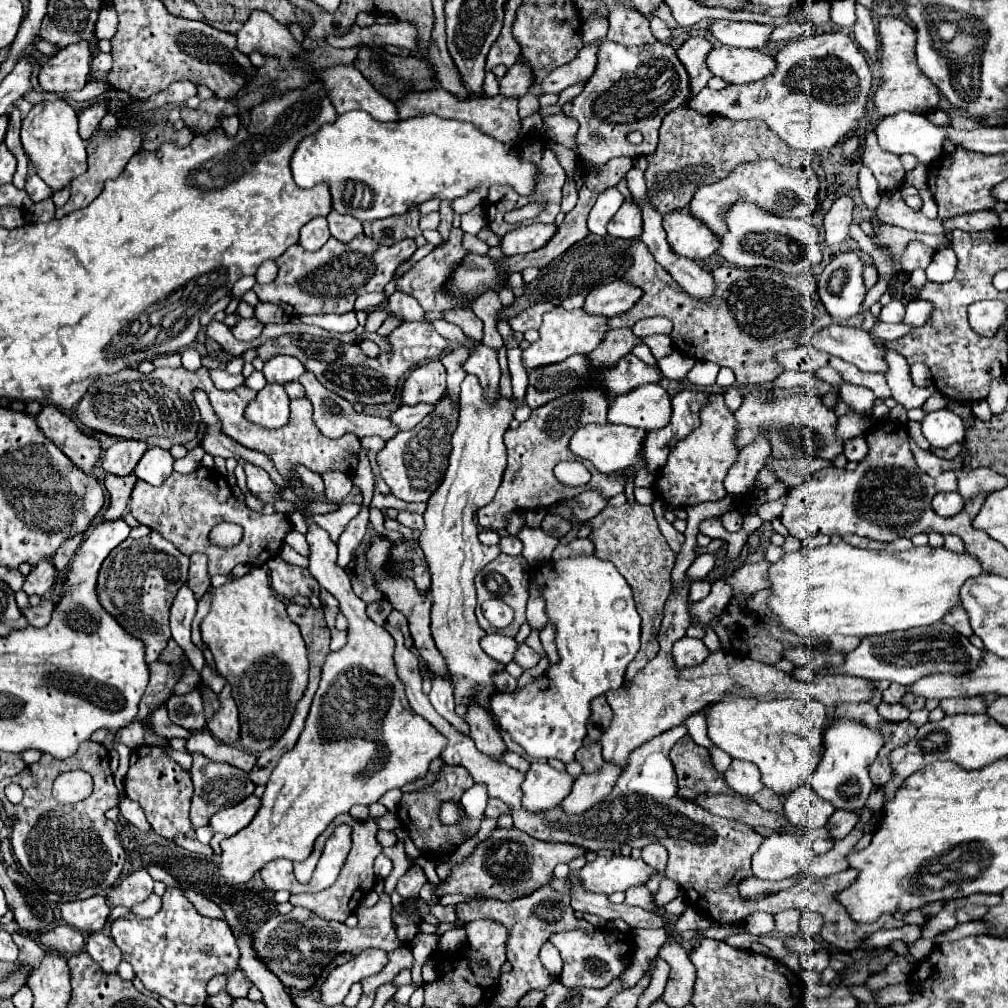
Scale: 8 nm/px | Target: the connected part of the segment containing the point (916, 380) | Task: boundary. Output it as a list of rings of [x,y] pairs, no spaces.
[[[913,364],[911,366],[911,380],[919,388],[931,386],[931,370],[925,364]]]

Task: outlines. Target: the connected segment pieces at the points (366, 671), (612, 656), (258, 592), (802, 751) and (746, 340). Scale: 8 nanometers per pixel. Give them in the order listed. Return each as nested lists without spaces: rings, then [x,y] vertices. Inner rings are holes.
[[[309,518],[305,520],[309,524],[307,542],[311,544],[309,570],[315,576],[315,580],[339,600],[341,612],[349,620],[347,644],[341,650],[331,652],[327,656],[323,672],[321,672],[319,688],[313,696],[311,710],[305,720],[305,728],[295,748],[285,752],[279,764],[273,768],[257,816],[251,820],[247,828],[239,830],[237,834],[221,842],[223,854],[221,854],[219,880],[217,880],[217,886],[221,888],[239,888],[247,884],[255,872],[259,872],[267,862],[275,858],[289,858],[293,862],[305,860],[313,850],[315,838],[329,826],[329,822],[335,816],[349,812],[351,806],[355,804],[369,806],[377,802],[379,796],[383,796],[385,792],[393,788],[401,788],[403,784],[425,776],[429,762],[437,758],[447,744],[447,738],[439,734],[431,724],[427,724],[427,720],[413,714],[411,706],[407,704],[403,684],[399,682],[395,674],[395,664],[393,664],[395,640],[383,626],[377,626],[375,622],[367,618],[365,604],[363,600],[359,600],[359,596],[355,596],[347,572],[337,566],[337,546],[331,542],[329,534],[323,528],[319,528]],[[321,722],[349,722],[347,724],[349,738],[343,738],[343,740],[325,738],[321,734]]]
[[[571,556],[559,562],[545,562],[529,568],[531,580],[537,584],[541,598],[545,600],[545,612],[549,622],[555,626],[555,642],[559,650],[559,664],[545,670],[541,678],[523,688],[519,694],[493,694],[491,712],[495,714],[499,726],[511,734],[511,738],[525,748],[529,756],[557,758],[561,762],[573,762],[575,752],[583,746],[587,734],[587,718],[591,714],[591,700],[623,686],[627,664],[635,658],[639,650],[641,616],[635,610],[633,594],[625,578],[617,572],[615,564],[591,556]]]
[[[255,566],[245,576],[233,578],[231,582],[209,588],[211,592],[211,610],[201,622],[203,642],[209,644],[209,650],[215,658],[217,672],[231,684],[233,700],[239,708],[241,720],[241,746],[251,752],[263,752],[275,744],[275,740],[287,730],[291,716],[295,712],[295,704],[303,696],[307,688],[307,650],[301,638],[297,624],[287,616],[283,600],[271,590],[267,566]]]
[[[729,698],[707,708],[709,740],[731,758],[753,762],[761,772],[763,786],[777,796],[787,796],[811,780],[821,760],[825,724],[825,706],[807,700],[755,702],[753,698],[737,698],[735,702]]]
[[[635,240],[631,256],[631,268],[623,278],[637,284],[643,290],[643,298],[631,312],[613,316],[609,326],[631,328],[631,324],[641,318],[665,316],[673,320],[671,338],[677,352],[731,368],[739,384],[755,386],[773,382],[783,372],[783,368],[775,364],[775,352],[797,348],[797,340],[803,332],[821,332],[827,324],[835,322],[827,316],[827,310],[819,300],[817,278],[811,270],[799,276],[787,276],[777,268],[721,266],[711,272],[715,280],[715,296],[711,296],[711,300],[695,300],[671,280],[671,274],[655,262],[641,240]]]

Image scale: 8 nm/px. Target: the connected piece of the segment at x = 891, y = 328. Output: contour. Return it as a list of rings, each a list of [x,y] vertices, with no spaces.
[[[877,322],[873,328],[871,328],[871,338],[875,340],[897,340],[901,336],[905,336],[907,332],[911,332],[913,328],[911,326],[905,326],[905,324],[885,324],[885,322]]]

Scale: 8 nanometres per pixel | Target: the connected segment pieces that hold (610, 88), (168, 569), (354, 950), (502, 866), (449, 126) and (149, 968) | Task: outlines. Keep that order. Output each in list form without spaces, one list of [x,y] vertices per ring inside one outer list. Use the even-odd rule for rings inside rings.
[[[603,42],[599,46],[599,64],[583,92],[563,104],[563,114],[573,116],[581,126],[577,144],[581,156],[595,166],[615,156],[649,156],[657,148],[661,120],[675,108],[683,108],[691,98],[689,76],[677,58],[677,50],[665,42],[651,46],[621,46]],[[641,132],[643,142],[631,144],[627,134]]]
[[[151,532],[139,540],[127,538],[119,548],[115,548],[99,570],[97,594],[103,608],[113,614],[113,618],[137,636],[145,646],[145,660],[151,664],[159,658],[163,648],[171,638],[169,630],[169,608],[179,588],[187,582],[189,558],[183,556],[169,540],[161,534]]]
[[[381,878],[375,882],[375,892],[379,894],[379,902],[373,907],[359,907],[356,910],[358,924],[355,928],[349,928],[343,922],[323,920],[307,908],[293,908],[289,914],[279,914],[267,920],[253,934],[253,948],[273,974],[285,986],[295,990],[309,990],[317,982],[325,962],[329,964],[339,954],[359,954],[365,948],[383,948],[385,952],[393,952],[393,948],[403,944],[399,942],[391,922],[391,898],[385,894]]]
[[[495,828],[487,840],[475,846],[471,856],[467,856],[461,864],[451,868],[449,876],[445,878],[445,884],[439,882],[435,886],[435,894],[441,898],[445,894],[459,892],[465,896],[481,896],[481,898],[511,902],[549,884],[553,878],[553,868],[557,864],[571,862],[583,854],[585,850],[575,844],[541,842],[517,828]]]
[[[347,112],[337,118],[335,124],[321,126],[315,134],[307,136],[291,158],[291,170],[297,186],[311,188],[319,182],[327,182],[333,196],[333,210],[349,214],[359,220],[379,220],[399,216],[413,206],[419,206],[431,198],[455,200],[481,184],[511,186],[519,196],[535,194],[535,174],[539,168],[523,160],[519,152],[493,136],[487,136],[471,122],[445,120],[439,116],[419,116],[401,122],[377,122],[367,112]]]
[[[181,888],[165,890],[163,908],[153,918],[143,920],[127,912],[113,922],[111,930],[111,938],[123,952],[123,960],[133,966],[133,972],[143,982],[143,986],[173,1000],[175,1004],[203,1004],[207,998],[207,982],[217,974],[237,970],[239,948],[231,928],[227,928],[225,920],[205,918],[195,912]]]

